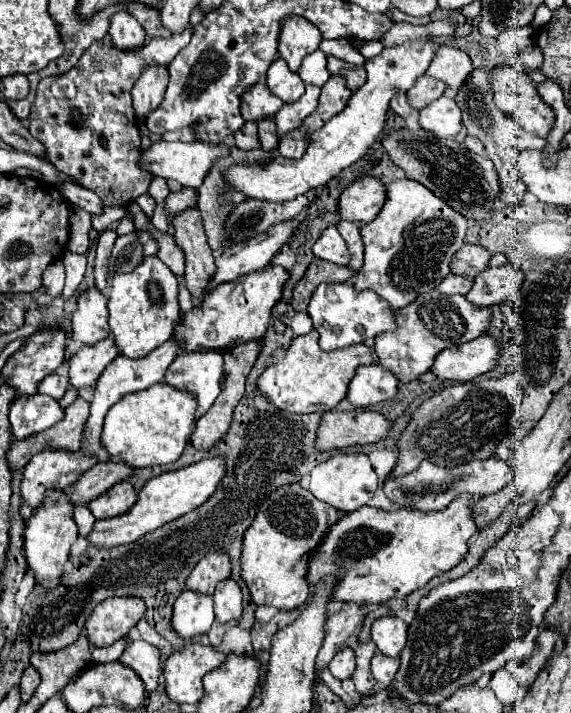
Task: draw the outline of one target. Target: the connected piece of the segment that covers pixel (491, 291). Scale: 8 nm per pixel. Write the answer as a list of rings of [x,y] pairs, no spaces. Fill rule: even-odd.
[[[505,263],[501,267],[487,267],[483,273],[479,273],[473,281],[473,289],[465,295],[475,305],[499,305],[519,293],[523,287],[523,273],[513,267],[511,263]]]

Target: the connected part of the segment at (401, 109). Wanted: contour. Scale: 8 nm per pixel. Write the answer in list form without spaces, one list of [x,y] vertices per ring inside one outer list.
[[[395,95],[393,99],[391,99],[391,109],[399,115],[399,117],[407,117],[413,109],[411,109],[411,105],[407,103],[407,99],[405,99],[405,95]]]

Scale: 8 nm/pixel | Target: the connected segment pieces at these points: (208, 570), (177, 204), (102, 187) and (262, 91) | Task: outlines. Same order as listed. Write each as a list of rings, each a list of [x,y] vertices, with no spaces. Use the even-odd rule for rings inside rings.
[[[209,553],[203,557],[185,581],[185,589],[195,593],[213,593],[219,581],[229,579],[231,563],[225,553]]]
[[[183,187],[181,191],[175,191],[167,197],[167,209],[171,211],[171,215],[179,213],[181,209],[193,207],[197,203],[197,189],[193,187]]]
[[[187,27],[183,33],[167,39],[149,39],[139,51],[119,51],[95,43],[71,71],[39,81],[29,115],[29,133],[45,145],[47,157],[57,169],[75,177],[79,185],[99,193],[103,209],[123,207],[147,193],[153,177],[135,165],[141,151],[141,135],[131,107],[131,87],[143,69],[151,65],[167,67],[189,45],[189,39],[191,29]]]
[[[263,81],[253,85],[241,97],[241,115],[247,121],[261,121],[267,117],[275,117],[275,113],[281,107],[283,107],[283,101],[279,101],[275,95],[271,95]]]

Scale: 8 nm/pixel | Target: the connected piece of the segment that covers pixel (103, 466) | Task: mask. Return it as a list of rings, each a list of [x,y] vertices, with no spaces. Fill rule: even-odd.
[[[113,461],[97,463],[87,473],[83,473],[81,479],[73,485],[73,489],[69,493],[69,501],[73,503],[73,507],[89,505],[89,501],[93,501],[101,493],[105,493],[115,483],[127,479],[129,475],[131,475],[131,467],[129,465],[113,463]]]

